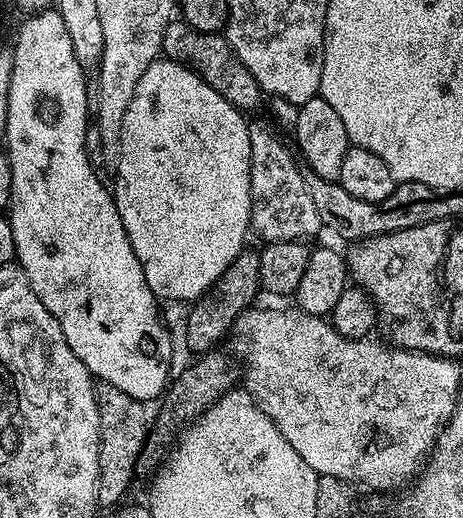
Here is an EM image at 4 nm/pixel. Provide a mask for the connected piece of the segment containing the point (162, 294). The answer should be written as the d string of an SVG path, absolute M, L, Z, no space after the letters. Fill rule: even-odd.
M165 57L155 59L148 69L144 69L144 77L140 77L140 85L136 85L136 93L132 93L132 101L128 101L128 109L124 113L124 121L120 125L120 153L118 166L113 168L115 175L112 182L114 204L120 213L120 221L124 221L124 233L128 233L128 241L132 245L132 253L136 253L136 261L140 261L140 269L144 269L144 281L148 281L148 289L160 301L171 299L174 303L193 304L218 278L236 261L236 257L247 246L246 234L251 234L250 223L250 189L249 189L249 125L248 119L238 108L233 107L208 81L204 81L185 63L177 63Z

